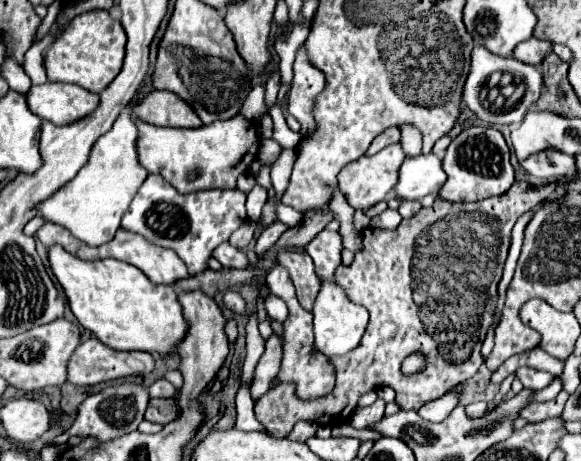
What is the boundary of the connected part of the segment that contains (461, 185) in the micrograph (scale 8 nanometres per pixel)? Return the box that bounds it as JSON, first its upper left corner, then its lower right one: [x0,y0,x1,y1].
[438,126,514,202]

